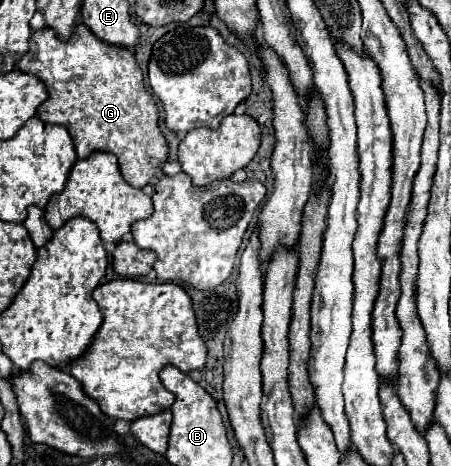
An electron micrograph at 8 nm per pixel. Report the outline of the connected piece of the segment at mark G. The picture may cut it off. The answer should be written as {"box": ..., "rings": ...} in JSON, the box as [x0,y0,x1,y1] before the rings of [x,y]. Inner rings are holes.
{"box":[17,24,169,188],"rings":[[[79,24],[71,36],[71,40],[61,42],[51,28],[43,28],[33,32],[29,40],[29,52],[17,62],[17,68],[37,76],[49,90],[49,100],[43,102],[37,110],[39,118],[49,124],[61,124],[69,130],[75,142],[75,150],[79,160],[89,158],[93,152],[111,152],[119,160],[119,170],[127,184],[133,188],[147,186],[161,170],[161,164],[167,162],[169,146],[165,136],[159,130],[159,110],[153,96],[145,90],[143,72],[135,62],[135,56],[125,48],[107,48],[107,44],[99,44],[83,24]]]}

